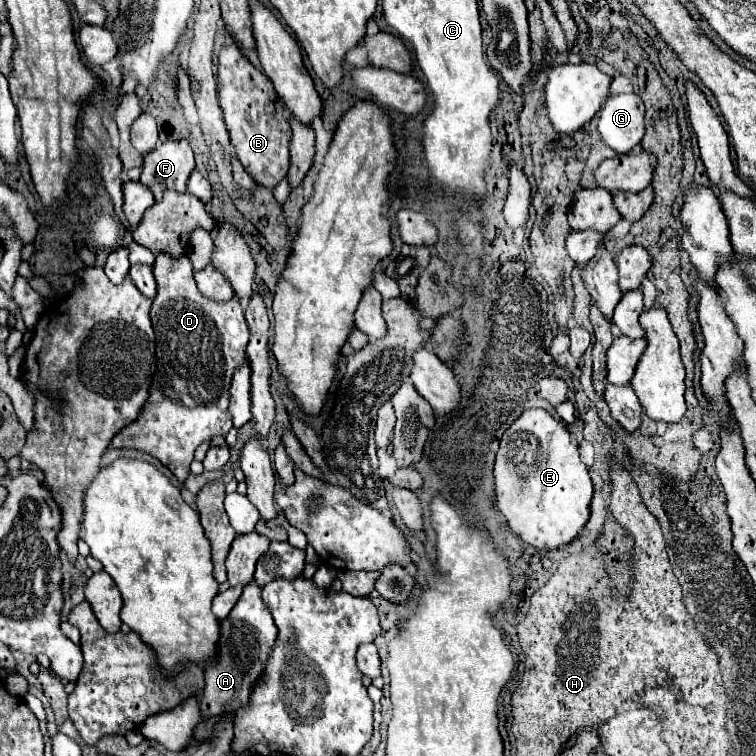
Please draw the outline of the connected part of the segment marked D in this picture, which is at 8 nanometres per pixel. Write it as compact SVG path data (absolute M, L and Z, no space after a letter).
M165 253L157 255L153 273L157 279L157 295L151 307L151 321L157 335L159 367L155 371L151 383L151 395L143 413L139 415L137 421L127 425L113 437L111 447L135 447L145 451L157 457L165 467L169 467L171 473L183 483L189 475L189 465L193 461L195 449L217 435L225 437L233 427L231 415L227 411L229 387L235 369L239 369L247 361L245 349L249 343L249 327L243 315L243 305L239 305L239 301L231 299L227 301L227 305L219 305L217 301L207 301L199 293L193 277L193 267L187 257L181 257L179 261L171 261L171 257L167 257Z

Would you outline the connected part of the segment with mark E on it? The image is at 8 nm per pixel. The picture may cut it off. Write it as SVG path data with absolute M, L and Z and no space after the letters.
M527 409L521 417L503 433L495 461L495 493L497 507L509 521L509 527L529 545L537 549L557 549L573 541L583 525L589 521L589 505L593 497L593 483L589 469L579 457L579 447L571 441L571 435L559 419L545 409Z

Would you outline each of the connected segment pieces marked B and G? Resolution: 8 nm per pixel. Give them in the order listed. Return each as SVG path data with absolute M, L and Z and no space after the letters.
M223 45L219 51L217 99L239 161L257 185L275 189L289 169L291 127L271 81L241 55L237 45Z
M635 93L607 97L597 119L597 129L603 143L607 143L619 155L629 153L645 133L643 117L645 107L641 97Z

